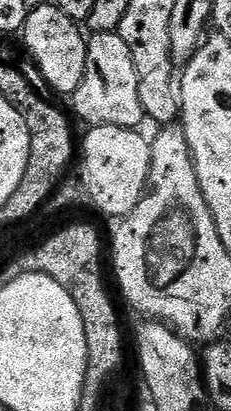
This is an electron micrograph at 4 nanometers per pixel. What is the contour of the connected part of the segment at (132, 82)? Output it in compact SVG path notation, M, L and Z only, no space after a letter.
M96 32L86 42L86 65L84 78L72 97L74 103L73 115L86 123L86 126L120 126L121 128L137 129L138 123L143 123L144 117L140 106L140 82L136 78L136 65L132 62L132 53L120 38L118 32Z

